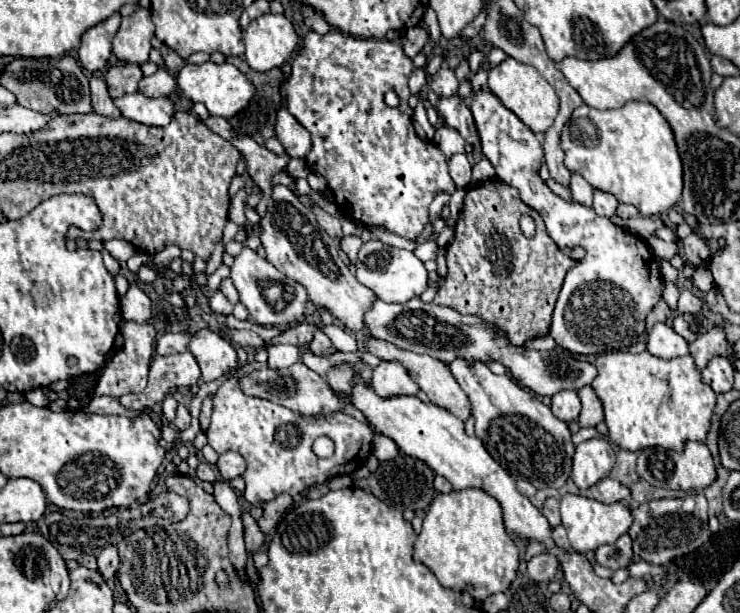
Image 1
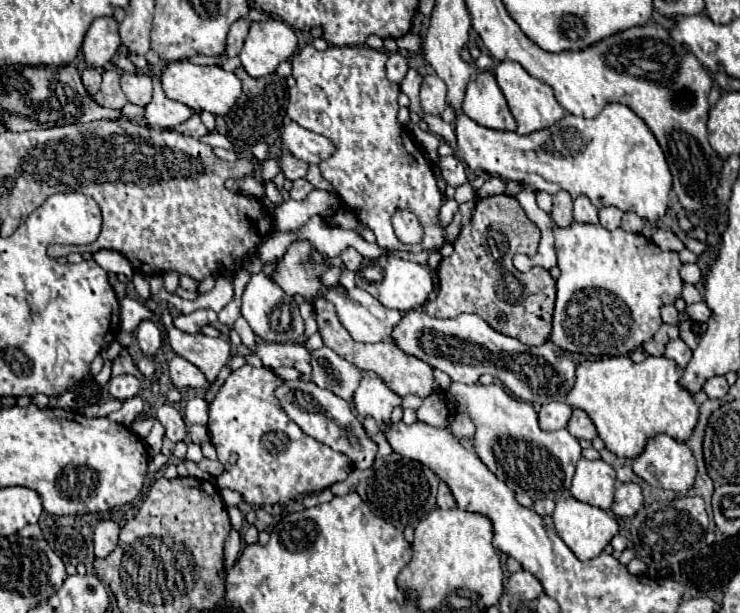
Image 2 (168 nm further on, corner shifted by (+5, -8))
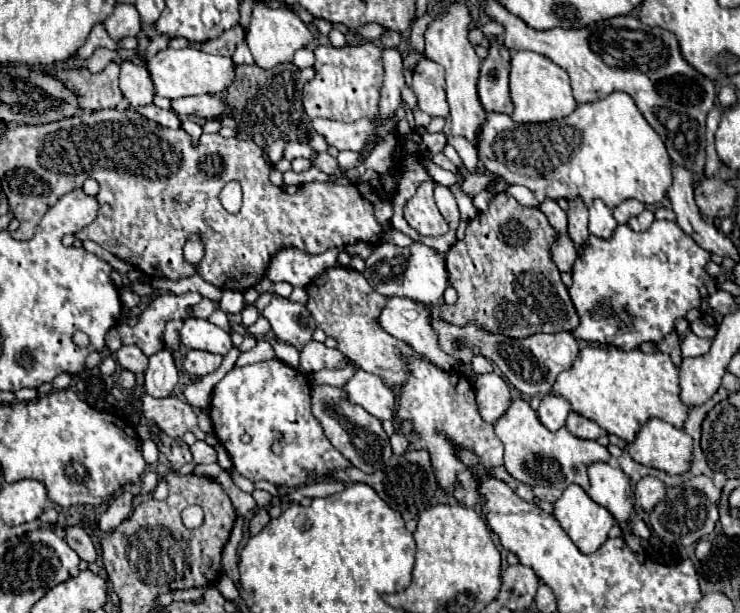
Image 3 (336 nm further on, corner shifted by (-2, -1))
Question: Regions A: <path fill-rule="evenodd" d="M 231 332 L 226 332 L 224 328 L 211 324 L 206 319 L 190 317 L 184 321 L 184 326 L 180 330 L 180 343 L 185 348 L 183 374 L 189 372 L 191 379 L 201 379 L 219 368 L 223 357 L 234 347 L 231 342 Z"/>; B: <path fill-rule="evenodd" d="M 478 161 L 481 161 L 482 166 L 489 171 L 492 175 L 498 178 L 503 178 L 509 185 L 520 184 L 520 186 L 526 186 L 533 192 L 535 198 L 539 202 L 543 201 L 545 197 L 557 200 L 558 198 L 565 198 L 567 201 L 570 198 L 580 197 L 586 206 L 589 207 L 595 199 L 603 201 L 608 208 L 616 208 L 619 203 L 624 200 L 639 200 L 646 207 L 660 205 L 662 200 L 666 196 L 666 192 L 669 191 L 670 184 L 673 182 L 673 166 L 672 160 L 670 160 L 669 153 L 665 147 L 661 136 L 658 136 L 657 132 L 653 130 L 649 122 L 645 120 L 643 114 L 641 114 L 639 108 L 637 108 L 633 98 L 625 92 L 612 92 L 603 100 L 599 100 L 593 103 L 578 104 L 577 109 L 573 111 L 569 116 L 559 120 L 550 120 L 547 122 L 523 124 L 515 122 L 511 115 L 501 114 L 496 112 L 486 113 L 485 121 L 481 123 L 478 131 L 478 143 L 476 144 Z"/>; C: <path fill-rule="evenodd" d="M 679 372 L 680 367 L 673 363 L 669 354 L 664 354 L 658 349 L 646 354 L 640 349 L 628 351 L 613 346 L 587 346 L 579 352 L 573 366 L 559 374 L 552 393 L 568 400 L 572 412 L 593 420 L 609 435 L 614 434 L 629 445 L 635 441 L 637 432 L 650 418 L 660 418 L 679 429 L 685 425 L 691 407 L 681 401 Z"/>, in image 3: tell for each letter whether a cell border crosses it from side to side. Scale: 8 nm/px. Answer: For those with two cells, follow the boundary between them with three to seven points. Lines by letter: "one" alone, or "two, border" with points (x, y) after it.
A: two, border (185, 350), (188, 348), (203, 349), (218, 353), (222, 357)
B: one
C: one

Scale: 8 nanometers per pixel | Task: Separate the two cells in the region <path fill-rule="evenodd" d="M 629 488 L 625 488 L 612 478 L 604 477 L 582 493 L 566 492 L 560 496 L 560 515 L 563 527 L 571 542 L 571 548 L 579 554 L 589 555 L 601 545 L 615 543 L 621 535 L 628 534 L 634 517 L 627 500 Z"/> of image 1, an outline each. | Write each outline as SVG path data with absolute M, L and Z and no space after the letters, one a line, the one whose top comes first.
M608 476L583 490L581 494L600 503L615 503L617 501L627 502L630 490Z
M566 492L560 498L560 515L571 548L579 554L589 555L601 545L615 543L621 535L628 534L634 517L627 502L600 503L581 493Z

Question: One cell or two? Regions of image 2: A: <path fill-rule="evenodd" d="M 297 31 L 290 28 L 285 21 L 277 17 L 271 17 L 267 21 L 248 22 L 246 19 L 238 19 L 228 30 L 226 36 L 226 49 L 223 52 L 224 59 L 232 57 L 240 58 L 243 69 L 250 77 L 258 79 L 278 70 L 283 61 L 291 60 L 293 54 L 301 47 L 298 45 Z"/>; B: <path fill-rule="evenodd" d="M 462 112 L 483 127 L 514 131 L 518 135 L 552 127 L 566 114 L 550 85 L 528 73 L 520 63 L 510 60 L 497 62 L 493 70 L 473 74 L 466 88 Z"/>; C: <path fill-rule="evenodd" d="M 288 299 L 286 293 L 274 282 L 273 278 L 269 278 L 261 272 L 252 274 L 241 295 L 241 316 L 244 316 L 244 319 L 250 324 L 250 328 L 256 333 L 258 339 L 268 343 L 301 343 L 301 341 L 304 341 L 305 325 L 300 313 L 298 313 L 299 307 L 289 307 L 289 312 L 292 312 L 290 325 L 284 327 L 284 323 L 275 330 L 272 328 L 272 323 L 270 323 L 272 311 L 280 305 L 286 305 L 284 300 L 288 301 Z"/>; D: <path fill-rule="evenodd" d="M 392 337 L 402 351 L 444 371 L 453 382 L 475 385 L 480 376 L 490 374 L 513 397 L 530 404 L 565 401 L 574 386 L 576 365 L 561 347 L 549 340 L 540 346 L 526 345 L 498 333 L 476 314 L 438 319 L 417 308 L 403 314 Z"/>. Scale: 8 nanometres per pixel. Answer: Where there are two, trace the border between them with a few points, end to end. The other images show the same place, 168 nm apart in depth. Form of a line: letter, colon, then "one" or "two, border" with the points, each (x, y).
A: two, border (251, 22), (244, 39), (237, 56)
B: two, border (493, 70), (495, 81), (515, 121), (515, 131)
C: one
D: one

